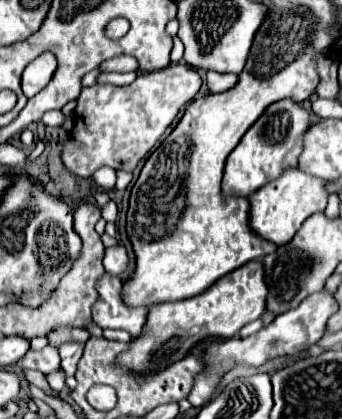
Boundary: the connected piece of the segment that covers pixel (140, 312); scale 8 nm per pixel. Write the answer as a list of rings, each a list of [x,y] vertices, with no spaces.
[[[104,273],[98,279],[96,291],[98,291],[98,301],[94,303],[92,309],[92,319],[96,325],[102,329],[124,329],[130,335],[140,335],[144,321],[146,321],[146,307],[126,307],[120,295],[122,281],[110,273]]]

